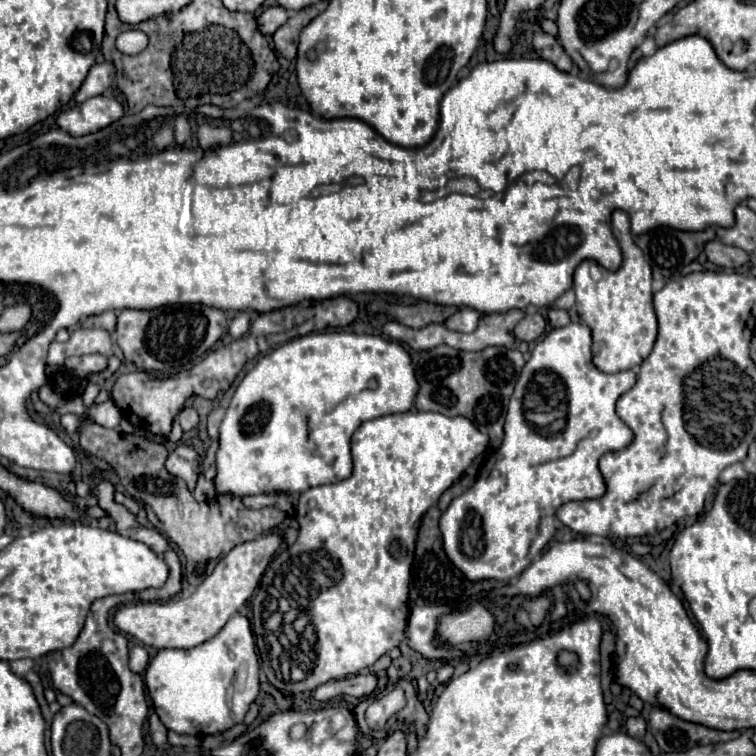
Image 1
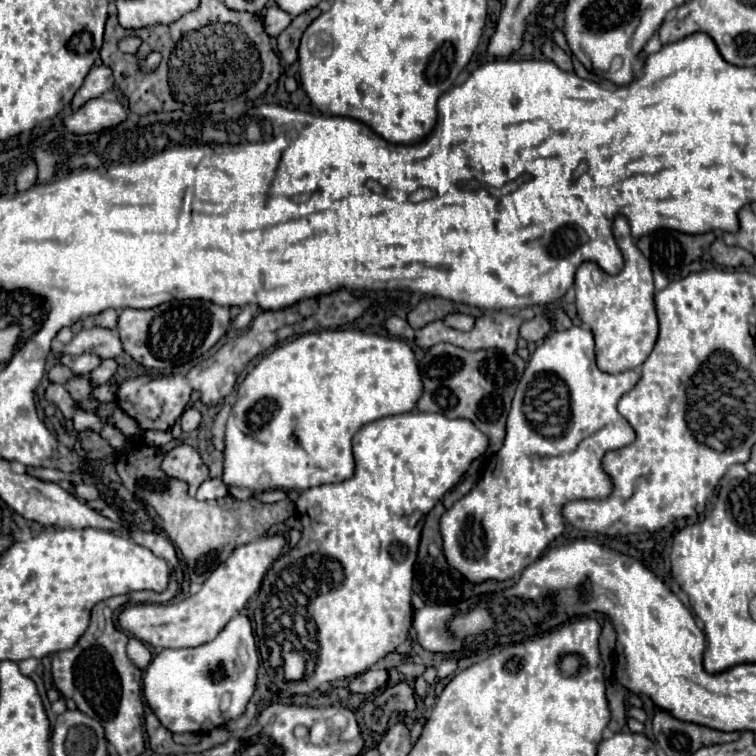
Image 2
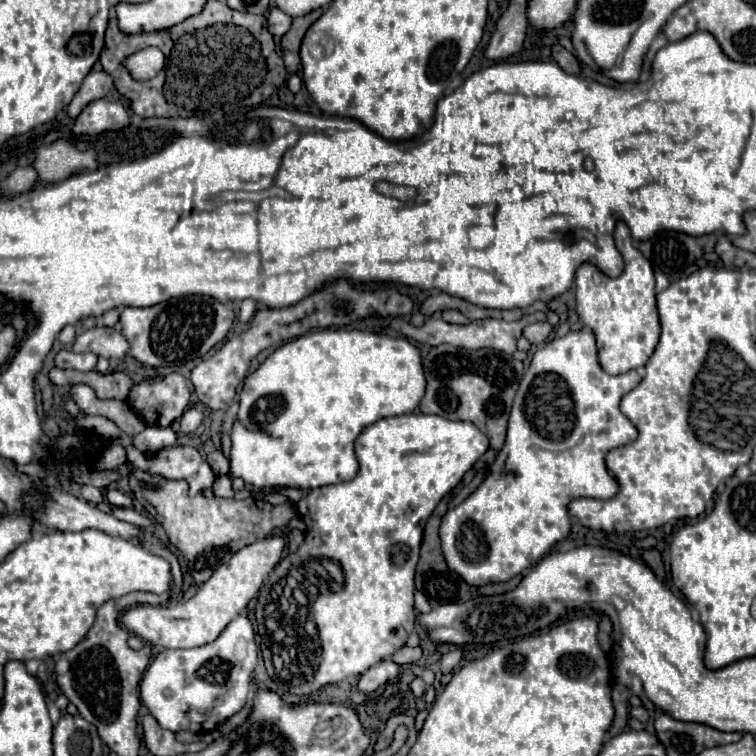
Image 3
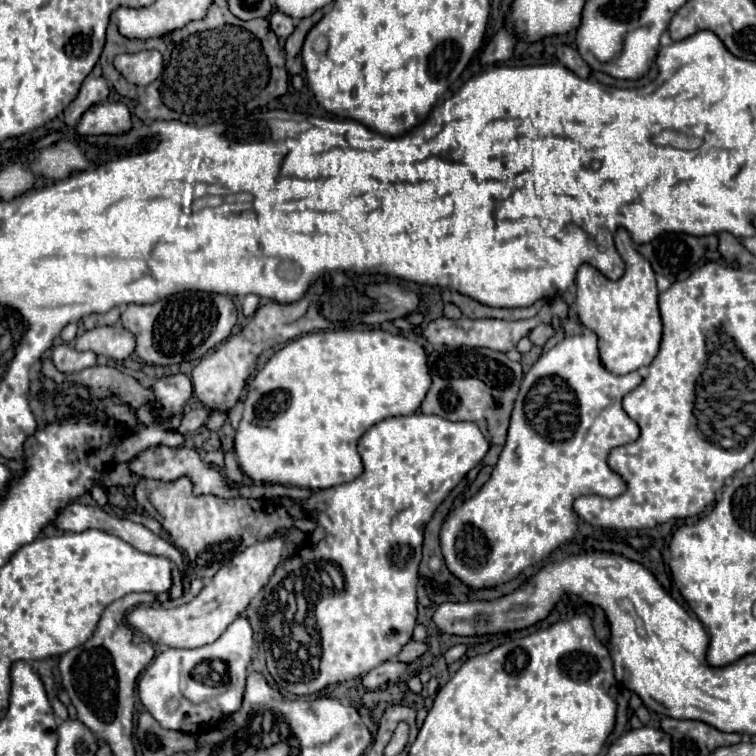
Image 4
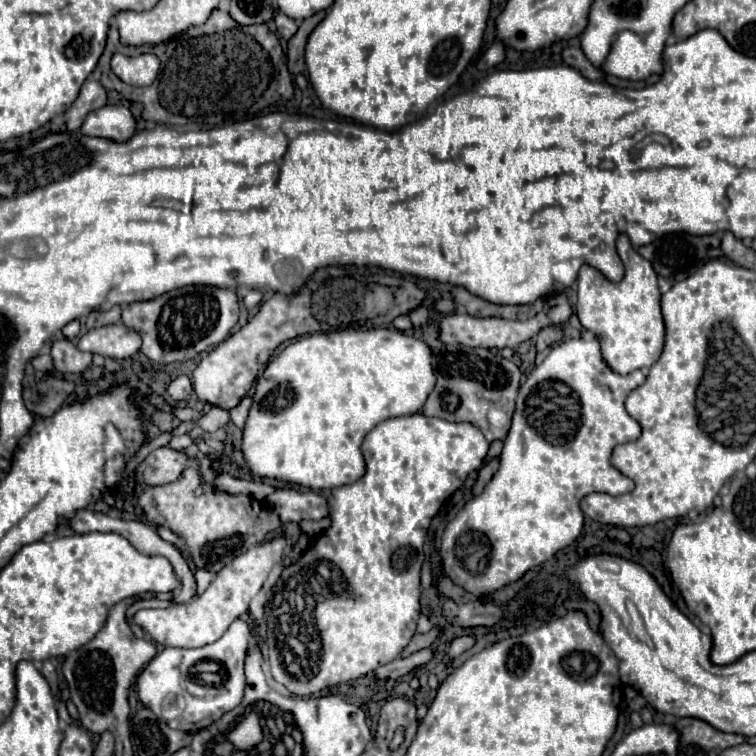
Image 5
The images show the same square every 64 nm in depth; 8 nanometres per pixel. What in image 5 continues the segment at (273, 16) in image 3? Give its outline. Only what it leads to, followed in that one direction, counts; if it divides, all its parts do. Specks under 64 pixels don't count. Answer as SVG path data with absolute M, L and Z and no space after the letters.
M278 12L278 14L274 16L274 26L276 26L276 32L278 32L282 38L286 38L286 40L292 38L292 36L296 34L296 30L298 30L296 20L284 16L282 12Z

